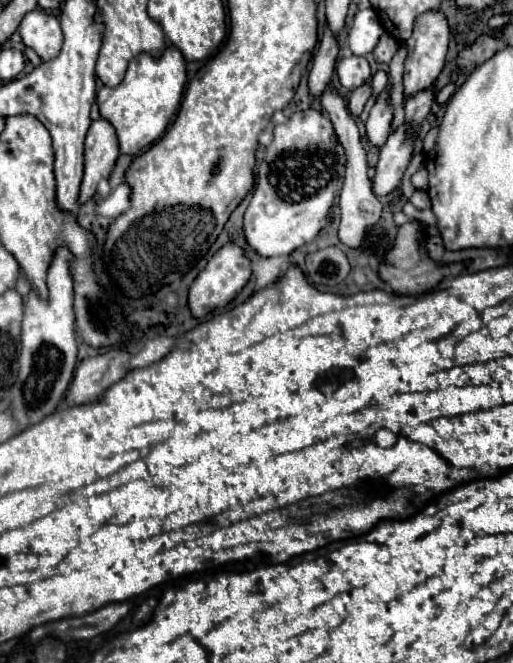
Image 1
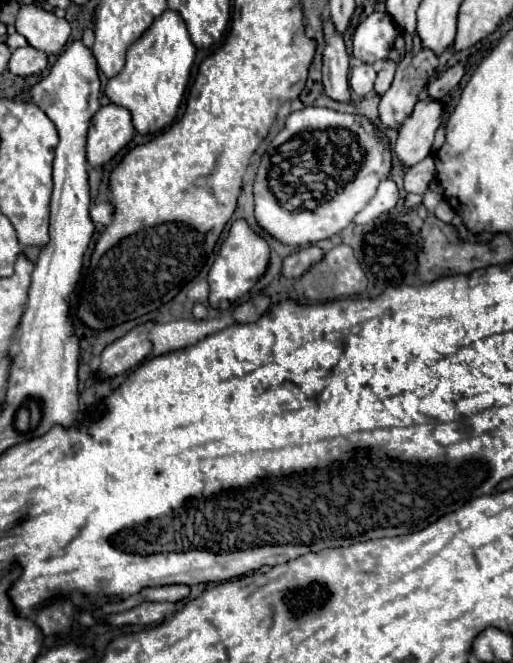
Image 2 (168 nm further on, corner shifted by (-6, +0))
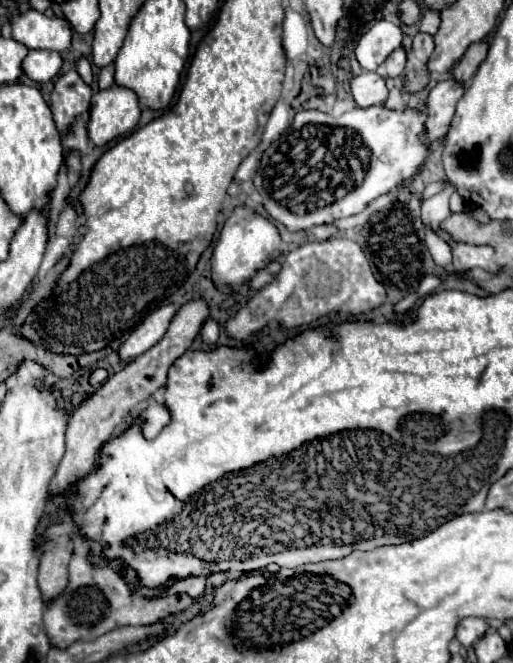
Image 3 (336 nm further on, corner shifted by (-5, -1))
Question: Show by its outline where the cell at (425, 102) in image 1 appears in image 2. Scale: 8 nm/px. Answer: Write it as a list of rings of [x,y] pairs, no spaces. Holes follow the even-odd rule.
[[[464,62],[448,68],[440,78],[430,82],[426,86],[426,96],[432,100],[442,100],[442,98],[446,98],[448,92],[452,92],[460,84],[462,78],[464,78]]]

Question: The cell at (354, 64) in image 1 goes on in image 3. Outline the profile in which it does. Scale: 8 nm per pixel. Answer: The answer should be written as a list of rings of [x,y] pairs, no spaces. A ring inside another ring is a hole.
[[[363,71],[359,77],[355,77],[355,81],[351,81],[351,91],[359,107],[383,105],[389,95],[385,87],[385,79],[371,71]]]

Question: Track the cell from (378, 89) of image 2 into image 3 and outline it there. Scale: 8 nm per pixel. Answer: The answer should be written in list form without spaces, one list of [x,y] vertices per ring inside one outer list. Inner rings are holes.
[[[403,47],[395,49],[395,51],[387,57],[387,61],[385,61],[387,75],[389,75],[389,77],[397,77],[397,75],[401,75],[401,73],[403,73],[403,67],[405,67],[405,61],[407,61],[407,53],[405,53],[405,49],[403,49]]]

